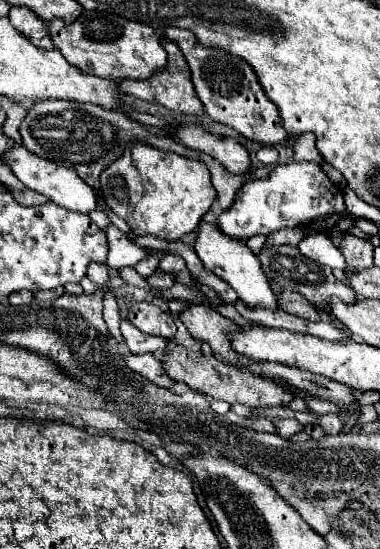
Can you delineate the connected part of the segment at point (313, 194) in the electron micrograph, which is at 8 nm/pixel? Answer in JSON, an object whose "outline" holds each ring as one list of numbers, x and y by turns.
{"outline":[[289,162,277,164,267,178,247,180,237,192,233,206,223,210,215,224,225,236,247,240,257,234,269,236,281,228,311,224,313,220,327,214,345,214,345,202,339,186,333,184,327,174,313,162]]}

